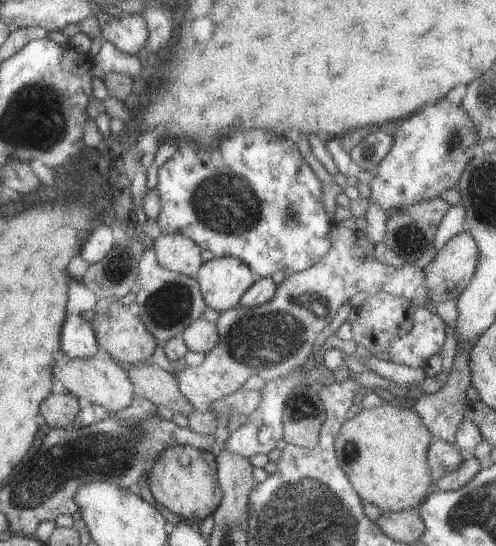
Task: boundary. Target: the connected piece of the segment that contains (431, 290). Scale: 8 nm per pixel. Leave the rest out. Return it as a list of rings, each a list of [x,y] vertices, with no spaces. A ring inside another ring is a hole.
[[[466,230],[451,238],[439,252],[435,258],[423,267],[425,274],[425,288],[427,288],[427,296],[433,304],[445,303],[450,300],[456,300],[459,294],[465,290],[465,286],[469,284],[477,267],[477,246],[471,234]]]

